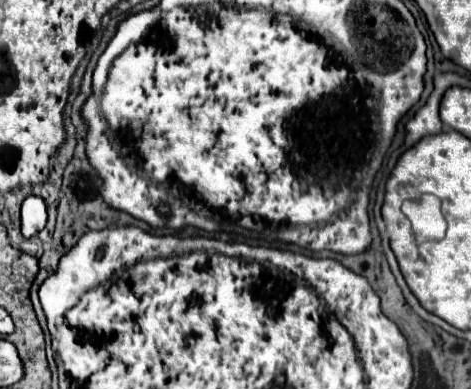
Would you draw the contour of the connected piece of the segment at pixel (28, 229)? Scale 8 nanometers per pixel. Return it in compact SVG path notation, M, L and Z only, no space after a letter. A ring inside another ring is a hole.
M29 195L23 201L21 207L21 223L23 223L23 235L35 237L47 223L47 205L41 197Z

